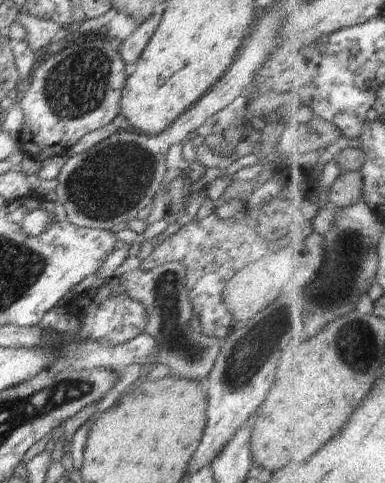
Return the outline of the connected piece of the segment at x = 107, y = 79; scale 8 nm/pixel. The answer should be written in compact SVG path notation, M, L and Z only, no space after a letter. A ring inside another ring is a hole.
M103 35L94 39L84 39L52 57L46 55L29 77L30 87L26 89L23 99L19 102L24 113L24 129L17 138L21 151L40 162L56 156L68 158L72 147L86 133L108 125L120 109L120 98L127 78L124 72L125 64L118 46Z

